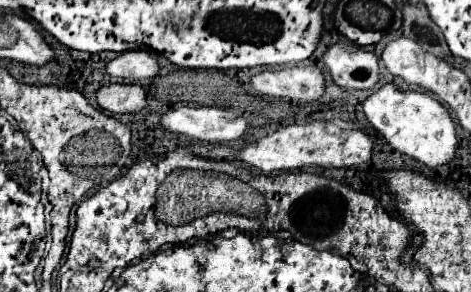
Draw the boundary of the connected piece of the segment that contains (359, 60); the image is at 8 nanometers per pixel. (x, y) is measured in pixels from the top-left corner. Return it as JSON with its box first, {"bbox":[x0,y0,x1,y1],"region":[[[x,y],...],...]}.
{"bbox":[322,44,380,90],"region":[[[334,44],[322,62],[330,70],[332,80],[348,90],[372,90],[380,80],[378,58],[356,44]]]}

